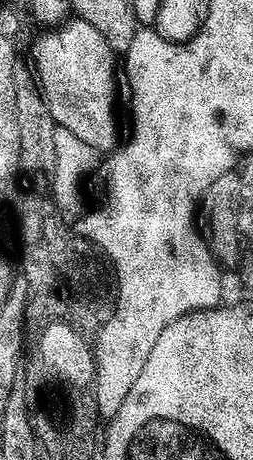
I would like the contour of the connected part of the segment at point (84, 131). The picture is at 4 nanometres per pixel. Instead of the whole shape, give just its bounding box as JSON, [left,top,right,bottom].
[31,18,118,153]

